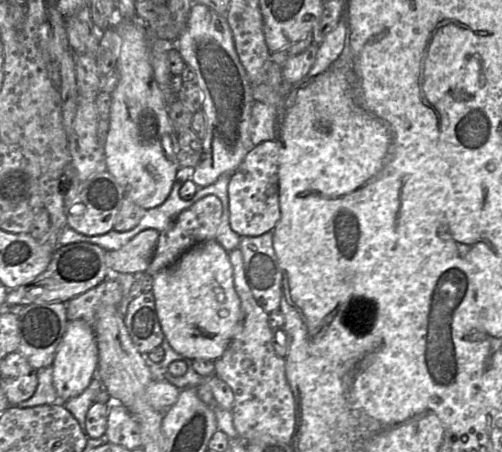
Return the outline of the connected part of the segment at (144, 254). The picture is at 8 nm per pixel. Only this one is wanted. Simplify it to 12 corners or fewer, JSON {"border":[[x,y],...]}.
{"border":[[145,229],[119,250],[106,251],[118,273],[145,272],[157,230]]}

